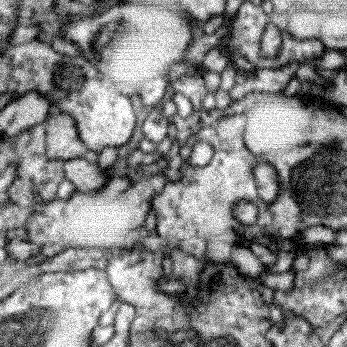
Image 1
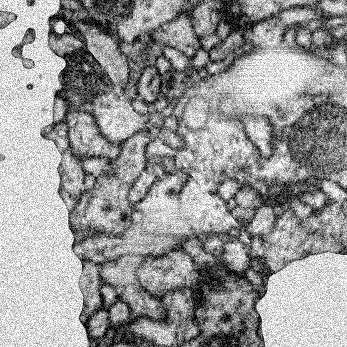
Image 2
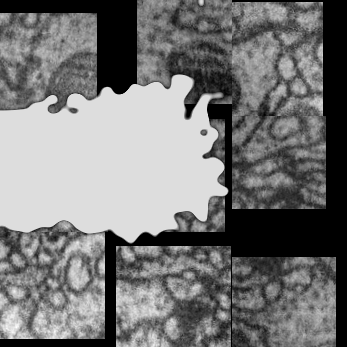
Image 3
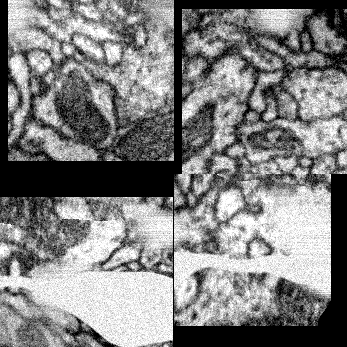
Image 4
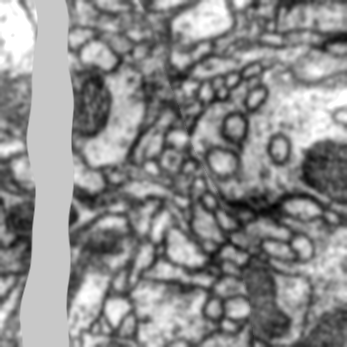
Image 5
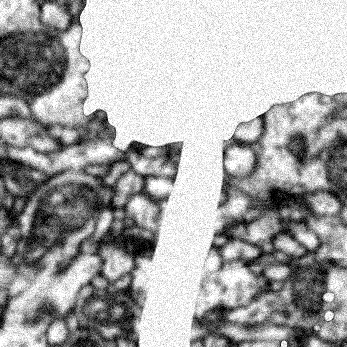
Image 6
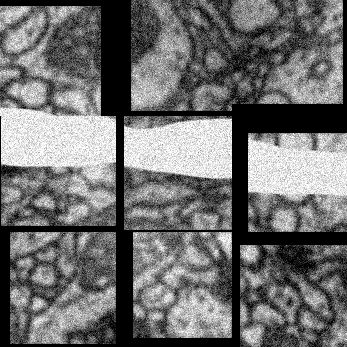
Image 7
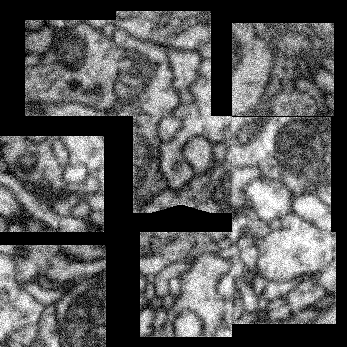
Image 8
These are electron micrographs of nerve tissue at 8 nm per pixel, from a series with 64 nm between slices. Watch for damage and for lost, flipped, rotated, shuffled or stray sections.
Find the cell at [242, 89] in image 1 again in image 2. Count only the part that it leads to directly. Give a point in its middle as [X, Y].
[268, 36]

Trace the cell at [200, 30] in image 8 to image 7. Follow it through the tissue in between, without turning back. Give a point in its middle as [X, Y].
[197, 204]

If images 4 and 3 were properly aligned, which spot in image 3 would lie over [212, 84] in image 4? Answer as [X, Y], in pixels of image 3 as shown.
[242, 45]

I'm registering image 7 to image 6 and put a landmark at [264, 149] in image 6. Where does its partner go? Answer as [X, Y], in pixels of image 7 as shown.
[307, 213]

